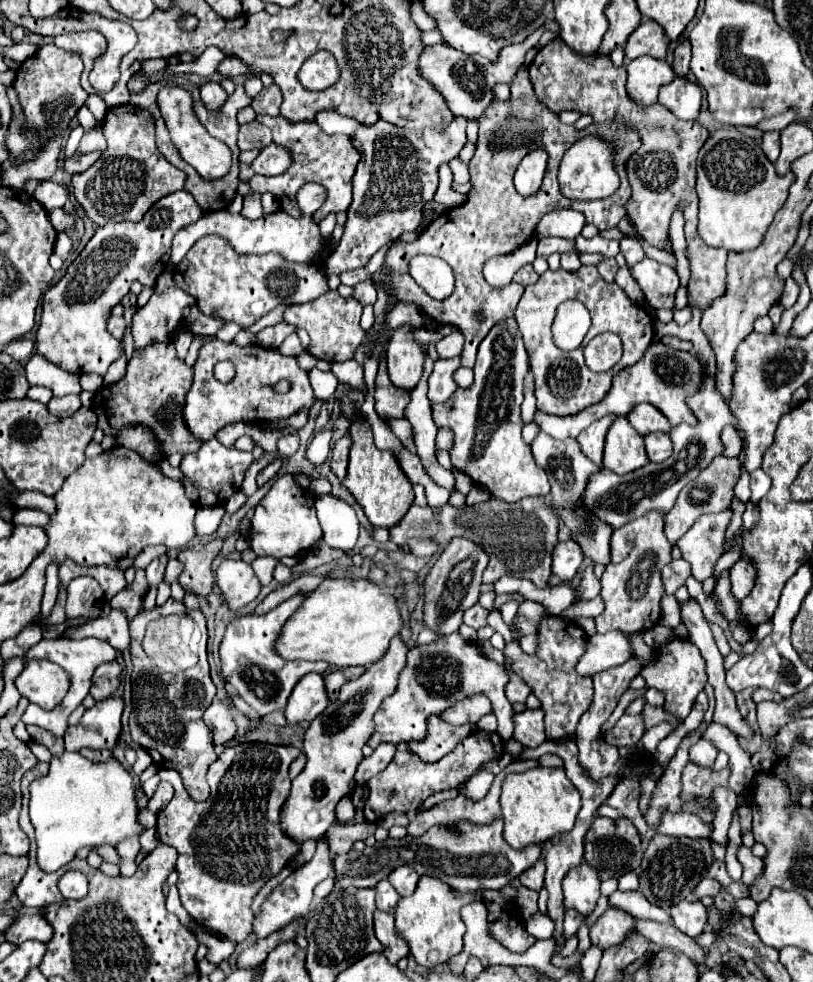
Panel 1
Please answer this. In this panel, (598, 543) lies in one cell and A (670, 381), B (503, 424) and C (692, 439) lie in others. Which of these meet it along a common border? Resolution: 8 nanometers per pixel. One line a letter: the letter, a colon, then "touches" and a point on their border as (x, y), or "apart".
A: touches (556, 437)
B: touches (542, 468)
C: touches (590, 511)

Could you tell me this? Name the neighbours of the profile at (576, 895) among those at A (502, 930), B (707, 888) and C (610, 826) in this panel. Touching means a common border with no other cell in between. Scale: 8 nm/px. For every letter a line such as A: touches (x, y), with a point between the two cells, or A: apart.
A: apart
B: apart
C: touches (595, 867)

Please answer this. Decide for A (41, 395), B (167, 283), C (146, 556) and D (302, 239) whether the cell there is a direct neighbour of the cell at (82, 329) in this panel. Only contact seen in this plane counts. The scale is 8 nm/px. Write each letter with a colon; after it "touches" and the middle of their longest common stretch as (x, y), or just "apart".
A: apart
B: touches (158, 277)
C: apart
D: touches (175, 234)

